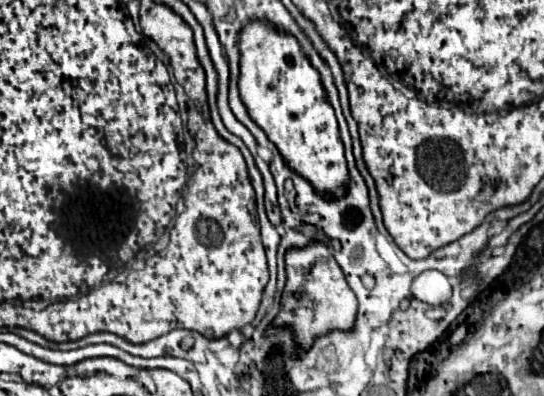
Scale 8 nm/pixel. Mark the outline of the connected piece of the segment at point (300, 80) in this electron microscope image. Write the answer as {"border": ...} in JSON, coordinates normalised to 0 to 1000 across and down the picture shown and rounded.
{"border":[[[465,51],[439,86],[443,187],[439,232],[458,293],[487,328],[491,348],[513,374],[524,409],[564,449],[586,485],[612,495],[634,490],[642,434],[623,354],[623,323],[586,182],[553,131],[550,106],[487,56]]]}

